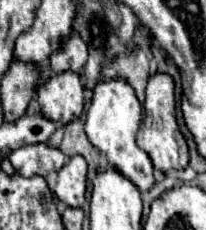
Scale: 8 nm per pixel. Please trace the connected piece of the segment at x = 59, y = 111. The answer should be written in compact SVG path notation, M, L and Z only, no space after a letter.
M66 70L46 80L38 88L38 102L42 104L44 116L58 124L68 124L82 114L84 108L84 86L80 74Z

